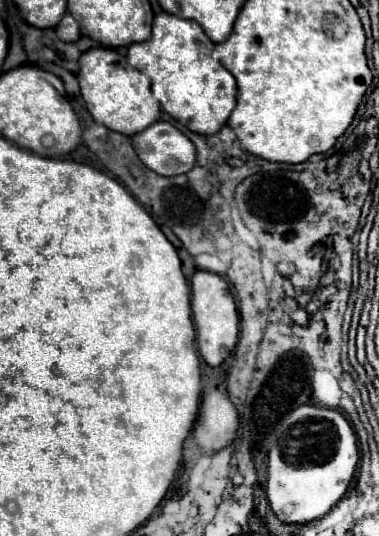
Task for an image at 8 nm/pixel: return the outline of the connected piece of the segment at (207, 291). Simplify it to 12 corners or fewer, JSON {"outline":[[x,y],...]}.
{"outline":[[192,276],[196,346],[220,366],[238,342],[240,316],[228,282]]}

